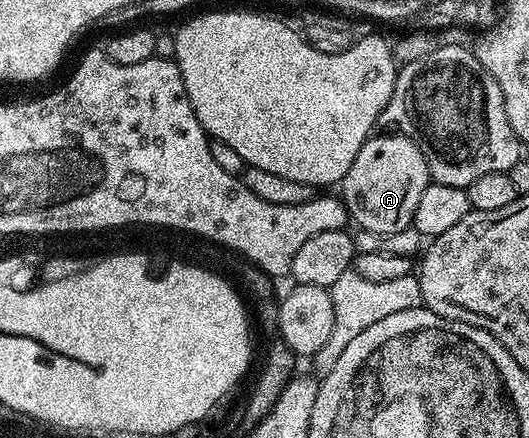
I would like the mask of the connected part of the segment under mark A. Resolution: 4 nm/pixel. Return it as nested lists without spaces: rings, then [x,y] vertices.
[[[382,132],[379,138],[367,138],[360,152],[356,152],[352,168],[348,168],[341,180],[340,197],[358,230],[395,234],[411,229],[416,216],[416,204],[420,204],[420,195],[431,181],[428,164],[420,148],[416,148],[412,140],[400,133]]]

